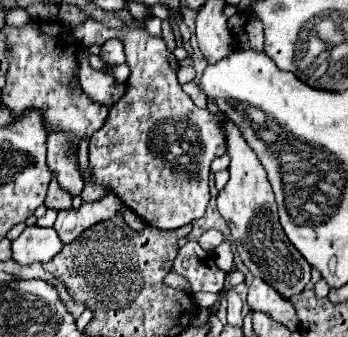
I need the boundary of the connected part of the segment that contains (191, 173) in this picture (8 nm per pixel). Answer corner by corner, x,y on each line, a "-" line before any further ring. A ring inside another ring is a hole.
88,19
72,29
72,34
82,46
101,45
112,37
124,42
126,62
130,66
130,78
126,82
126,94
110,108
104,128
100,128
90,140
90,168
94,182
110,188
122,198
122,202
134,210
148,226
160,230
176,230
204,216
208,206
208,170
210,162
226,154
226,132
222,122
208,110
198,108
190,96
182,92
176,80
176,70
172,70
168,58
168,46
160,36
152,36
144,26
122,26
106,28
101,23

